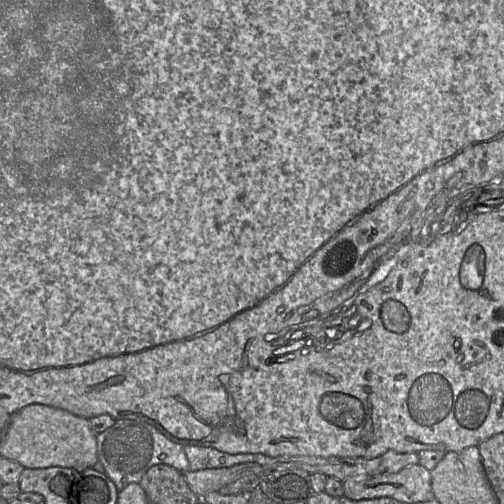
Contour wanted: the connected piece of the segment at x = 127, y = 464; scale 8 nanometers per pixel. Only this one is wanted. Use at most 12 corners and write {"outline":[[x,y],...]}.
{"outline":[[117,419],[97,434],[98,465],[119,491],[158,464],[190,470],[182,445]]}

